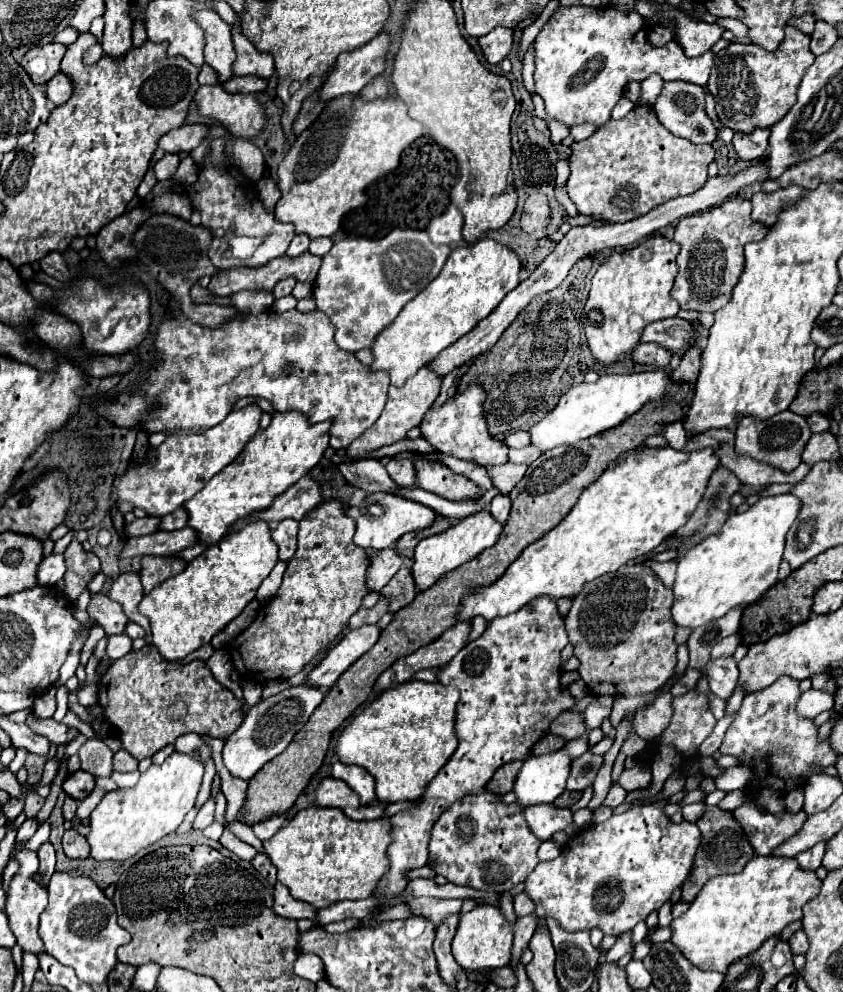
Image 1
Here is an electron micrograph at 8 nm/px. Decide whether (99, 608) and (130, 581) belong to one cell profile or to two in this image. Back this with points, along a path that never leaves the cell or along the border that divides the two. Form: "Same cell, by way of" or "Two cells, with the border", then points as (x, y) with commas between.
Two cells, with the border (107, 594), (111, 600), (114, 600), (116, 603), (119, 603), (123, 607), (123, 610), (125, 611), (125, 614), (128, 616), (128, 619), (130, 621)

